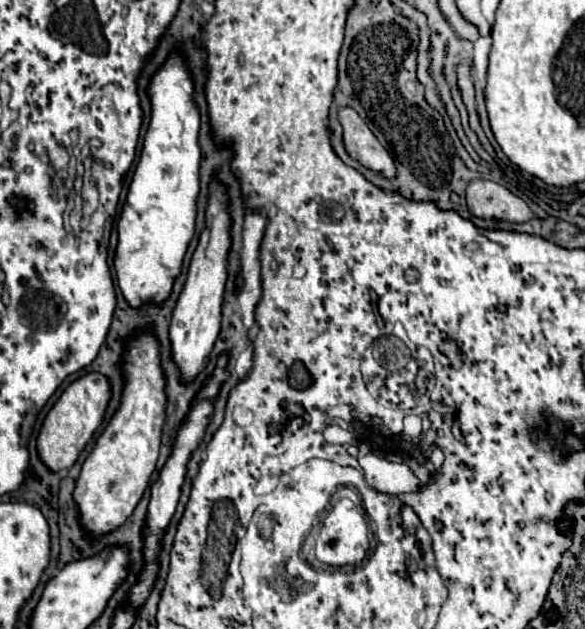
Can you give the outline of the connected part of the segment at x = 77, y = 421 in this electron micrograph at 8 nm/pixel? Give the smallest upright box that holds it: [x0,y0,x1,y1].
[38,373,112,471]

